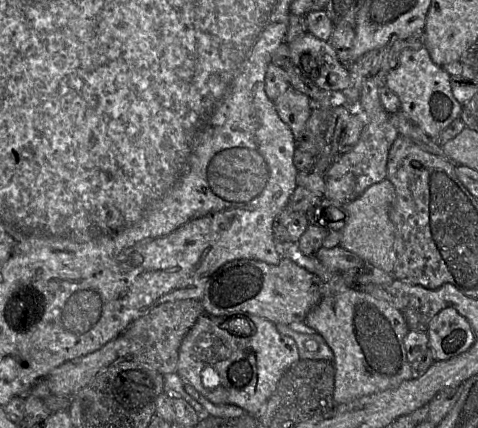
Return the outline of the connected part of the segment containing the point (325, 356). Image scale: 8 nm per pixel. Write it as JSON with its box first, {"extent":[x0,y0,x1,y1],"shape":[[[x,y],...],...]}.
{"extent":[276,324,334,364],"shape":[[[276,324],[276,328],[281,334],[291,337],[296,342],[300,359],[326,360],[334,364],[333,352],[319,333],[299,333],[285,324]]]}

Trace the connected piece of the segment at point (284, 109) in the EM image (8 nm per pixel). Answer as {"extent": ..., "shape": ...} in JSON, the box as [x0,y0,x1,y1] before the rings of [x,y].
{"extent":[274,87,312,142],"shape":[[[289,87],[274,101],[274,106],[280,119],[290,128],[297,142],[311,114],[312,100],[306,94]]]}

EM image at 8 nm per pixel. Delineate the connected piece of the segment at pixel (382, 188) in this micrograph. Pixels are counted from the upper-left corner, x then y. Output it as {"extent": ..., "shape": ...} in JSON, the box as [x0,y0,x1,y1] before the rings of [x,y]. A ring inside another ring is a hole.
{"extent":[340,178,396,274],"shape":[[[386,178],[366,189],[357,199],[343,206],[345,225],[340,231],[340,246],[360,257],[364,262],[393,274],[396,266],[395,227],[390,219],[390,209],[395,201],[395,188]]]}

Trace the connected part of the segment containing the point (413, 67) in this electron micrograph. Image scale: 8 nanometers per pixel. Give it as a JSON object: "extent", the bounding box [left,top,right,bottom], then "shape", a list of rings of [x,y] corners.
{"extent":[384,47,462,140],"shape":[[[423,47],[402,51],[396,68],[386,75],[384,84],[399,98],[402,114],[434,140],[455,119],[460,118],[462,112],[462,104],[453,95],[450,77],[432,61],[429,52]]]}

